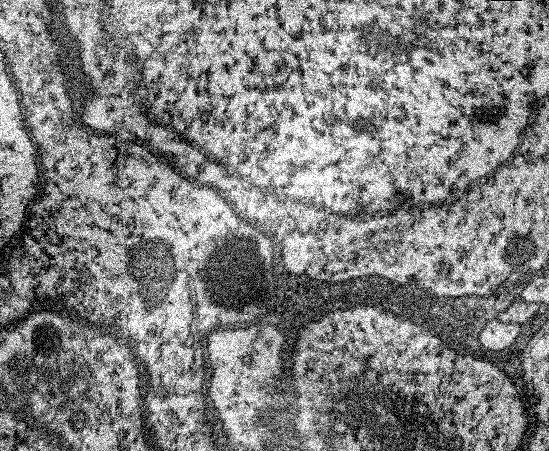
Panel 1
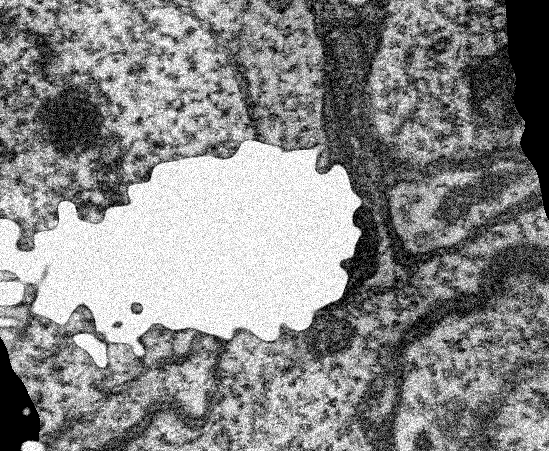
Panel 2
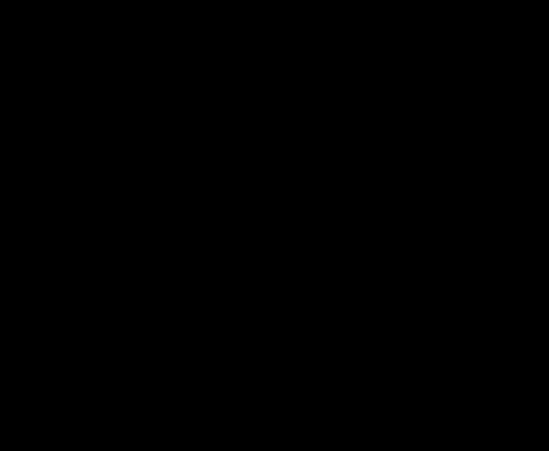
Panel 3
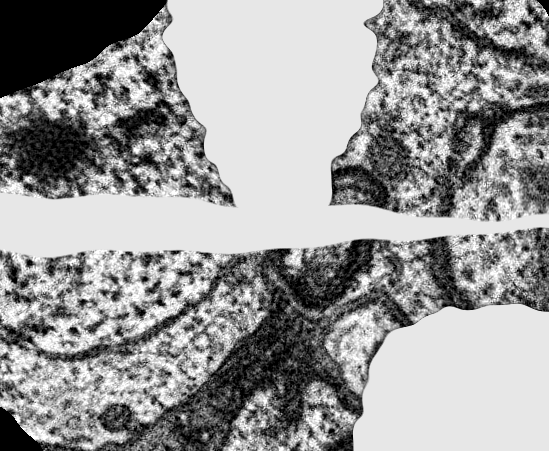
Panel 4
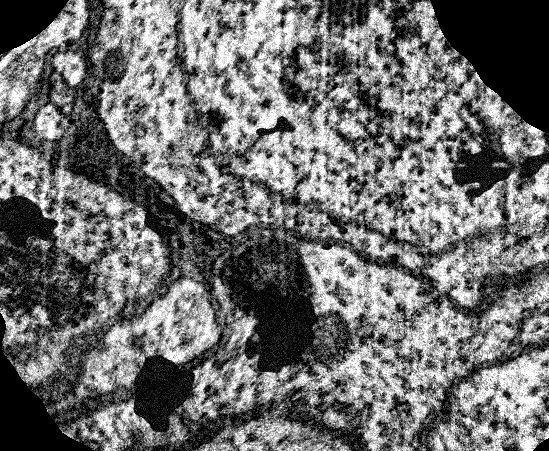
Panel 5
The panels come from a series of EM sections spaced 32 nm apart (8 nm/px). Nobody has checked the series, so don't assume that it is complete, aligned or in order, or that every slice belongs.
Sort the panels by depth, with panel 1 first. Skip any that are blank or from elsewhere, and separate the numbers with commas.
1, 5, 2, 4

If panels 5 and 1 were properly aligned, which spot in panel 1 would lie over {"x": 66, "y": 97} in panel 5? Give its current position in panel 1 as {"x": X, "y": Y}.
{"x": 517, "y": 312}

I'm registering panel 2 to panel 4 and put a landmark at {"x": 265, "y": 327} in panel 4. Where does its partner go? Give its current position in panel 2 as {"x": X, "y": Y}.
{"x": 337, "y": 156}

